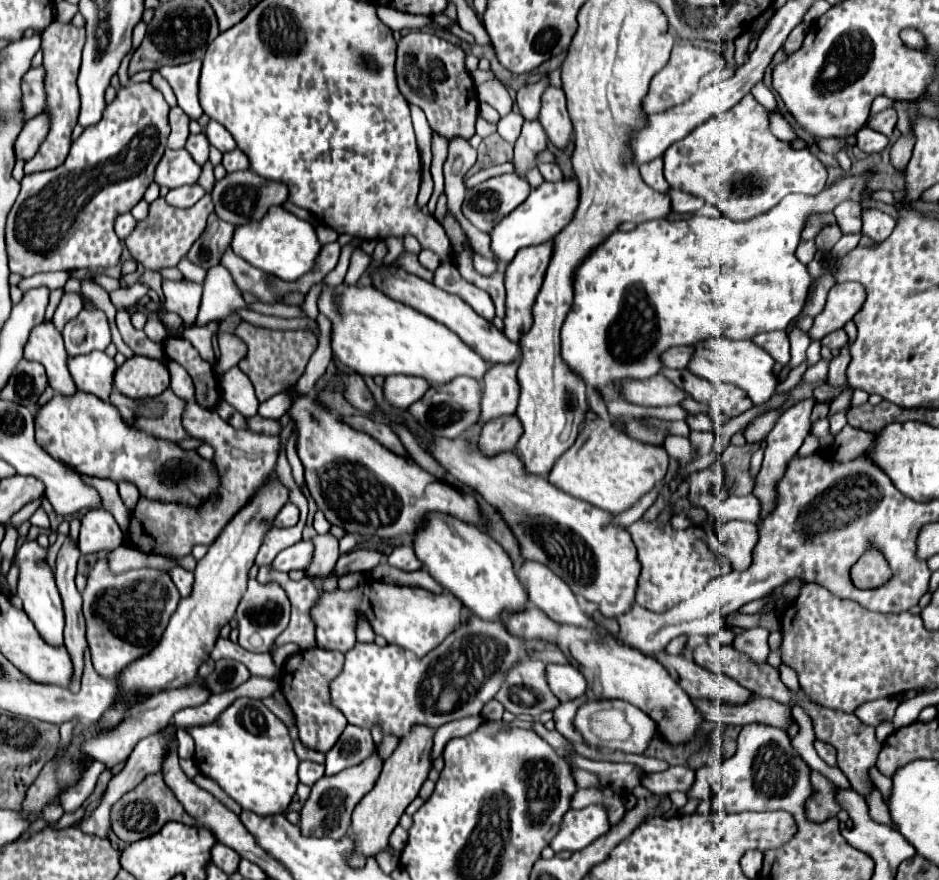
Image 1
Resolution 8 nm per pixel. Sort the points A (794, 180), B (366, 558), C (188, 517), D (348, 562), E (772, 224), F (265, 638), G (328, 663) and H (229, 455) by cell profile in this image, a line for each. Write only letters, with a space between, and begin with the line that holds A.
A
B D
C H
E
F
G

